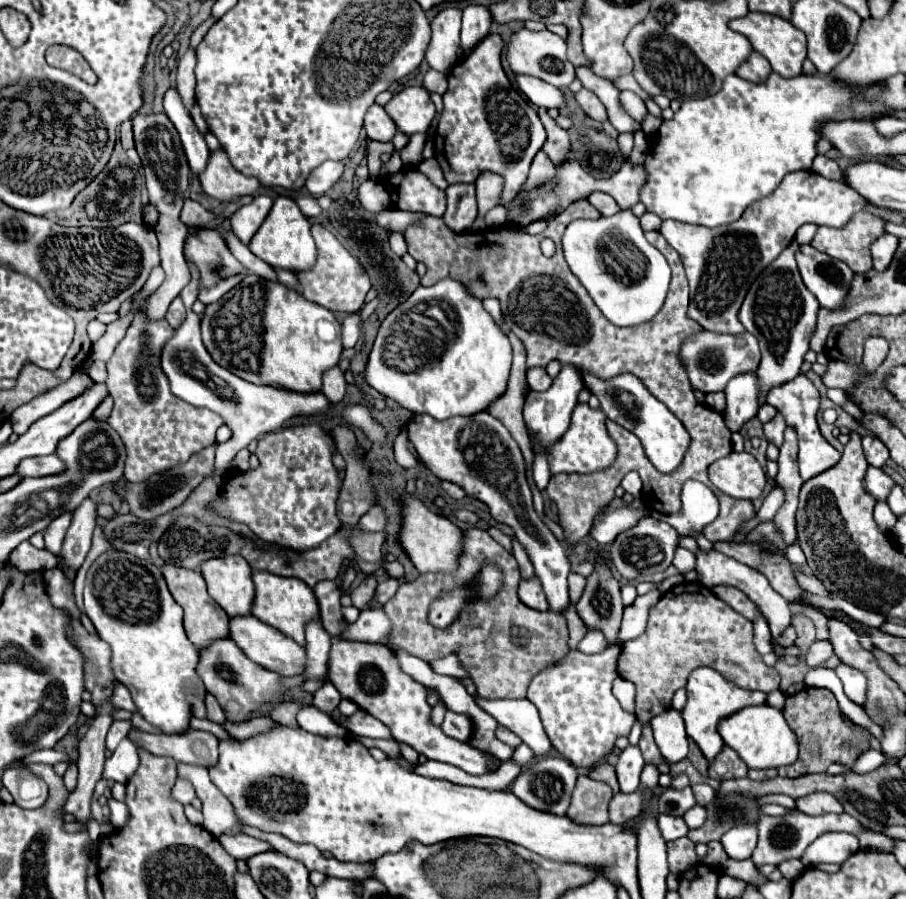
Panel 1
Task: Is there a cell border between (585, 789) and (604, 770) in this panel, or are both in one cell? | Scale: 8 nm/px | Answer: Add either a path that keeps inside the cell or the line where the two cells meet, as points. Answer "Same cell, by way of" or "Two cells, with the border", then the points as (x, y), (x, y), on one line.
Two cells, with the border (587, 774), (588, 776), (591, 776), (593, 779), (596, 779), (597, 781), (608, 783), (611, 786), (611, 789), (614, 791), (614, 794)

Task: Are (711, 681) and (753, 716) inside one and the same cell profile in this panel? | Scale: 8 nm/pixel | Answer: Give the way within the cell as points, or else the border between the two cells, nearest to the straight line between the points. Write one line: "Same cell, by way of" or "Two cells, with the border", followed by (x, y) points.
Two cells, with the border (726, 746), (723, 737), (718, 732), (719, 725), (727, 717), (741, 712), (741, 709), (768, 704)

